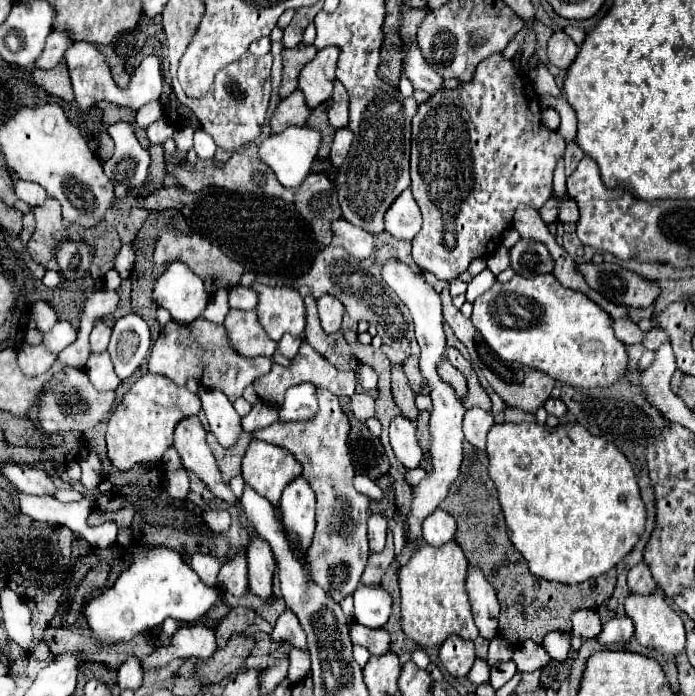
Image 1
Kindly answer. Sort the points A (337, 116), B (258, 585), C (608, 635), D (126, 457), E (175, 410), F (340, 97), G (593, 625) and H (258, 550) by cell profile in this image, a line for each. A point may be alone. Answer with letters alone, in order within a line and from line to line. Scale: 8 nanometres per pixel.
A F
B H
C
D E
G

